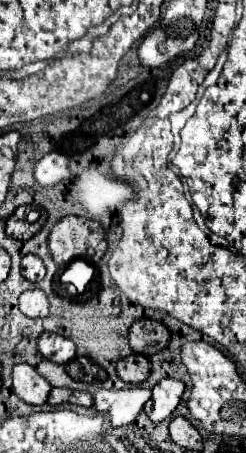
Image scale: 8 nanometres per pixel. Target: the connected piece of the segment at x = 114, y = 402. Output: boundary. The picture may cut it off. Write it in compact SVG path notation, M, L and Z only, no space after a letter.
M140 386L130 390L100 390L94 394L94 408L106 414L112 426L126 426L142 412L150 398L152 392Z

